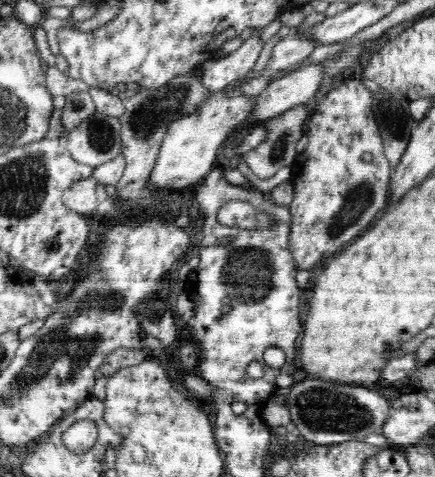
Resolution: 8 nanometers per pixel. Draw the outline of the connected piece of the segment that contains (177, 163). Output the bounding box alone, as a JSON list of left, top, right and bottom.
[150,94,254,192]

